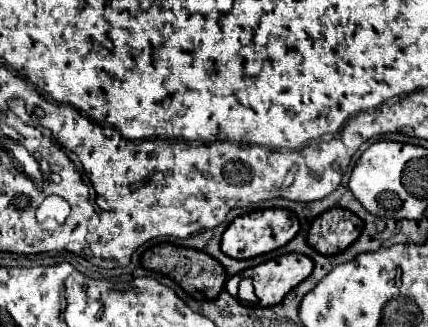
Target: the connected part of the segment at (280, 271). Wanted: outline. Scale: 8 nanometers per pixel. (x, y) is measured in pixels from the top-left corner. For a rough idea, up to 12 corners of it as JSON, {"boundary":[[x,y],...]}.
{"boundary":[[282,254],[226,282],[236,298],[250,276],[260,306],[272,306],[314,270],[304,254]]}

